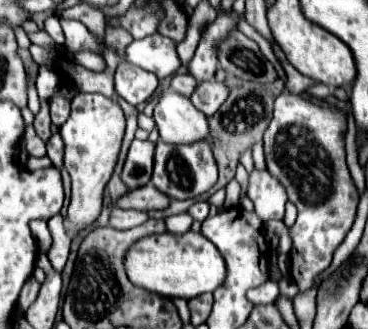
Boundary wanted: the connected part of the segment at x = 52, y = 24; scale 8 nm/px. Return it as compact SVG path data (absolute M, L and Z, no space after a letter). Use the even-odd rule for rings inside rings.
M47 16L47 18L45 18L45 24L43 24L43 30L45 30L59 46L63 44L63 32L61 32L59 18L57 18L57 16Z

